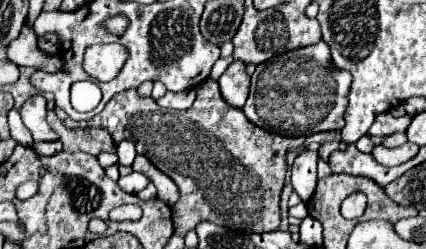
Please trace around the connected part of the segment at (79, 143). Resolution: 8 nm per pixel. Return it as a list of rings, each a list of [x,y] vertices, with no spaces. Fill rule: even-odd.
[[[53,109],[47,111],[47,121],[59,133],[59,141],[63,143],[63,151],[69,151],[69,153],[83,151],[83,153],[89,153],[93,157],[97,157],[101,151],[115,153],[117,145],[115,145],[111,133],[107,133],[107,129],[95,129],[95,127],[67,129],[59,121],[59,117],[55,115]]]

